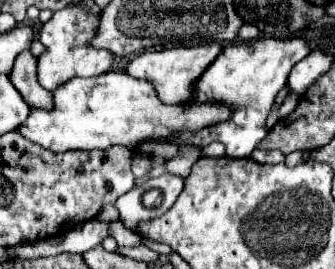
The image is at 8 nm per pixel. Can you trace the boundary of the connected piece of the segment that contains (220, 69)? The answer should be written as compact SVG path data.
M302 37L294 39L256 39L248 43L230 43L222 49L222 55L206 69L206 75L198 79L198 87L194 87L194 99L198 103L224 101L230 103L236 113L230 123L218 123L214 127L204 127L194 135L180 135L170 141L184 141L206 147L212 141L220 141L226 145L228 157L250 157L256 145L266 137L266 115L274 103L276 93L286 85L292 67L310 53L310 45Z

